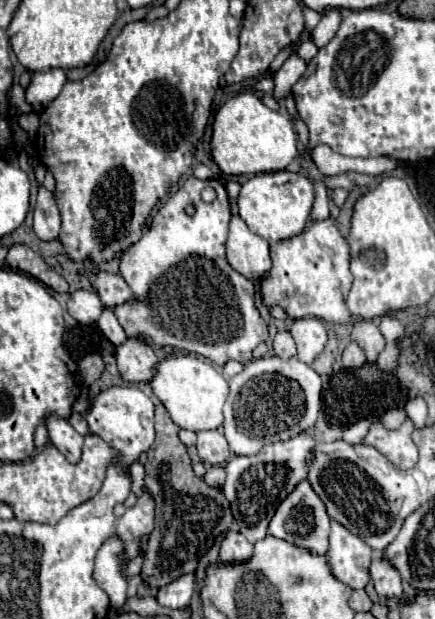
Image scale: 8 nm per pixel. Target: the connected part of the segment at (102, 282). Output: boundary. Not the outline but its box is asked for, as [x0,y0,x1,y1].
[90,273,134,309]

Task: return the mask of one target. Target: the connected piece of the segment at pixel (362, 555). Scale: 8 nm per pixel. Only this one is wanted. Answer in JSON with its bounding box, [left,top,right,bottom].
[328,521,372,589]

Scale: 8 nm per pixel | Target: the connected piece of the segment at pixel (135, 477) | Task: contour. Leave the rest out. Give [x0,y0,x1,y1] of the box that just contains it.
[130,461,144,497]

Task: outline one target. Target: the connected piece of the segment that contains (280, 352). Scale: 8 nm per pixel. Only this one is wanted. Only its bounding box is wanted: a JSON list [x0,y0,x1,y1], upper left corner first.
[274,331,296,359]

